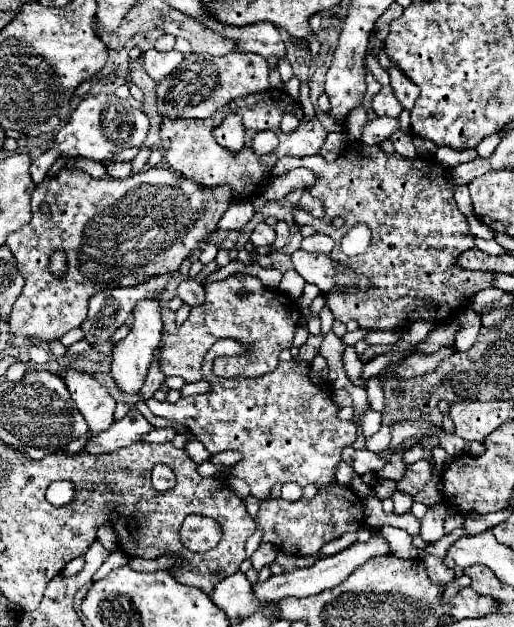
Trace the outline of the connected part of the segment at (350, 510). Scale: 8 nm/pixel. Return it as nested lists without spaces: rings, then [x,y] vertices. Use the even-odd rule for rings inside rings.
[[[333,485],[329,489],[319,491],[311,501],[307,499],[299,499],[293,503],[285,499],[261,501],[255,521],[263,529],[262,542],[270,542],[279,550],[291,555],[305,557],[319,553],[323,543],[333,541],[347,531],[357,531],[363,525],[361,507],[363,503],[353,489],[343,485]]]

